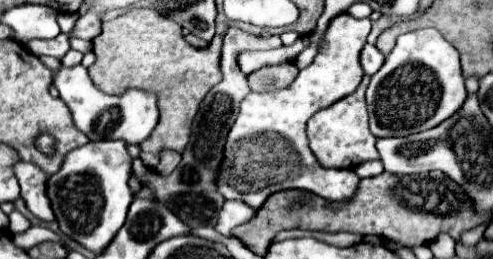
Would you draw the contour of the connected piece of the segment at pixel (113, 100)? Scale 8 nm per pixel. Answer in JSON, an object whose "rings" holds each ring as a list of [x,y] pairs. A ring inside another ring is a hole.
{"rings":[[[83,65],[61,67],[53,79],[53,85],[57,87],[59,97],[65,101],[65,105],[71,109],[75,127],[81,129],[89,139],[123,139],[129,145],[137,145],[145,141],[157,125],[159,111],[153,93],[129,89],[123,95],[107,95],[93,85]]]}

